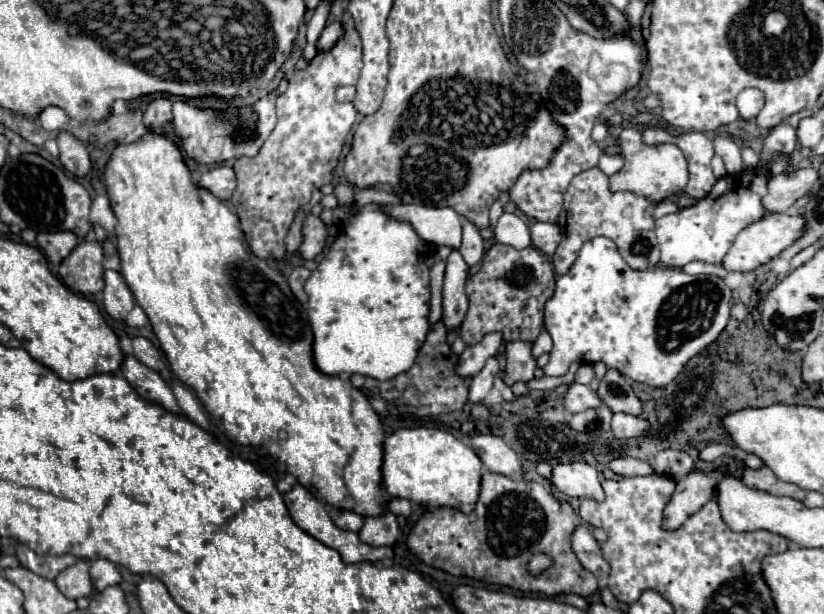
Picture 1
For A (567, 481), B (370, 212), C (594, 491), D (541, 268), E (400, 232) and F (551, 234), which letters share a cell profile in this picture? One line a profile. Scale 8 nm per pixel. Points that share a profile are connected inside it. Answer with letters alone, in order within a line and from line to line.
A C
B E
D
F

